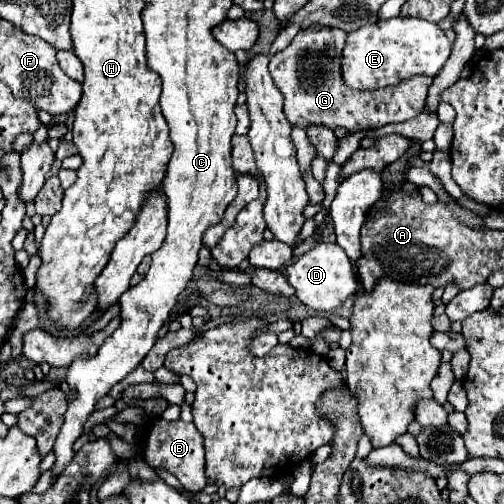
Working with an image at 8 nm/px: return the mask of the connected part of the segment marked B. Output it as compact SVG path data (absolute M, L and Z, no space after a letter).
M154 419L142 445L142 459L152 467L160 471L172 473L184 489L198 493L206 487L206 475L204 475L204 443L202 435L194 427L194 423L184 421L164 421Z

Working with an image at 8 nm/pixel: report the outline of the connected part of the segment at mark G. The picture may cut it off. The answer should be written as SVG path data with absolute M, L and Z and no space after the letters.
M308 27L298 31L292 43L272 55L270 73L284 95L284 115L294 127L308 129L310 125L324 125L328 129L344 127L350 133L376 129L388 123L400 123L416 117L424 103L432 77L412 77L396 87L374 91L359 91L342 83L342 49L334 41L328 27Z

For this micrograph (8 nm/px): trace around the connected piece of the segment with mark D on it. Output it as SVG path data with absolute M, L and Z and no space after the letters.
M318 243L312 251L304 253L294 265L288 267L288 283L296 289L296 297L314 311L334 313L346 299L358 293L358 277L354 275L352 261L346 251L336 243Z

